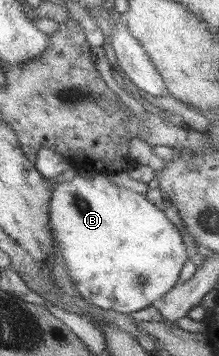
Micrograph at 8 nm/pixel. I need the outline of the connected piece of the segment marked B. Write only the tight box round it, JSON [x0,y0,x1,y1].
[49,171,189,315]

